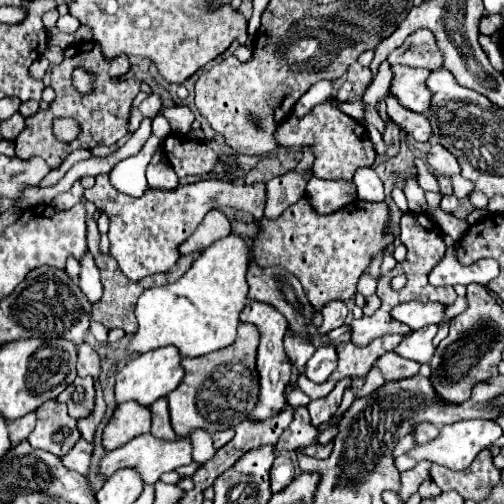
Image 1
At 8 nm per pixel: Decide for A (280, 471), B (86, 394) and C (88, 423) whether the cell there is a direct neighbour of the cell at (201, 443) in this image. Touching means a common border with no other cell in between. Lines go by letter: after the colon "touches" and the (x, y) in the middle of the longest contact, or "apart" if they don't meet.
A: apart
B: apart
C: apart

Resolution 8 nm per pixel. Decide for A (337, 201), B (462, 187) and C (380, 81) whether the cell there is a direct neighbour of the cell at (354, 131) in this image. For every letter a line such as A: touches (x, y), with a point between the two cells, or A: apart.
A: touches (333, 178)
B: apart
C: apart

